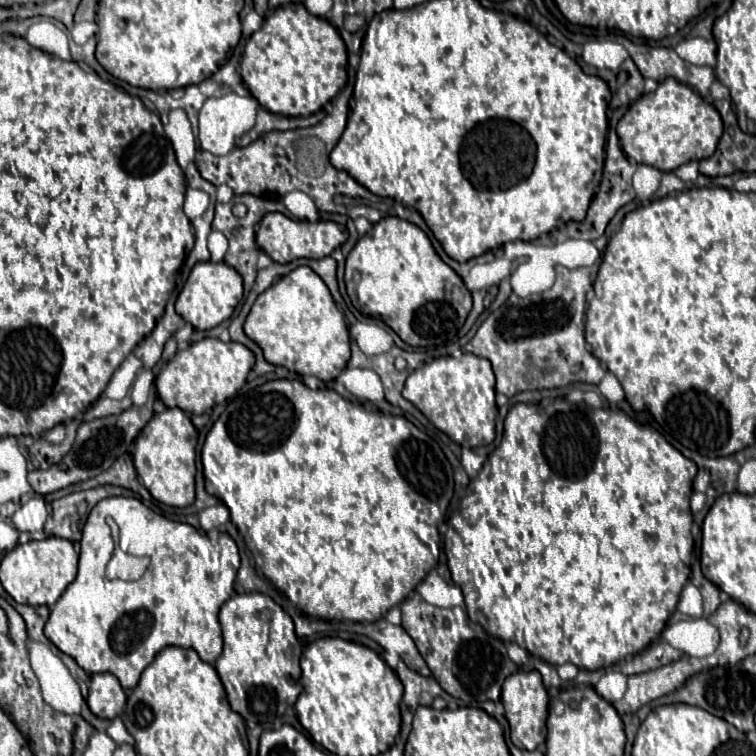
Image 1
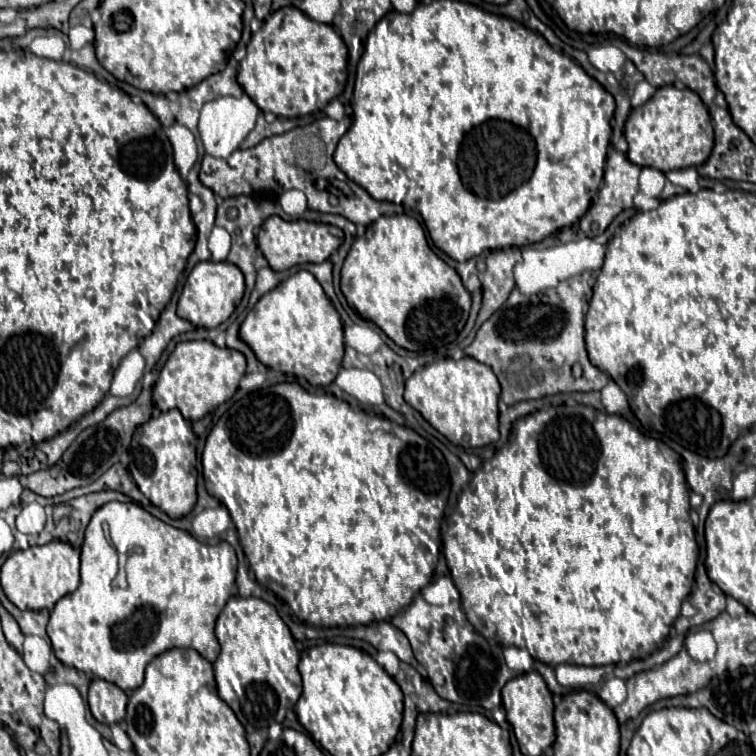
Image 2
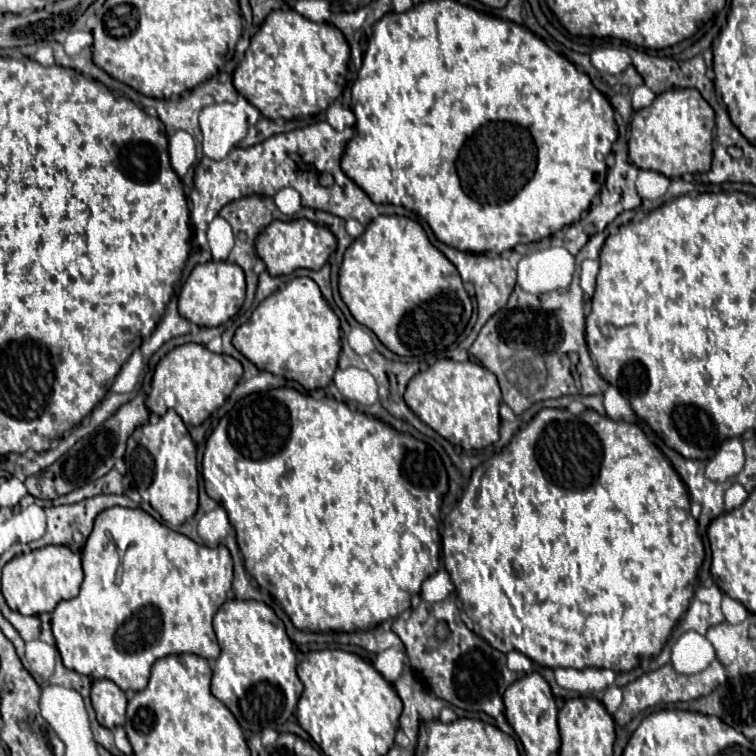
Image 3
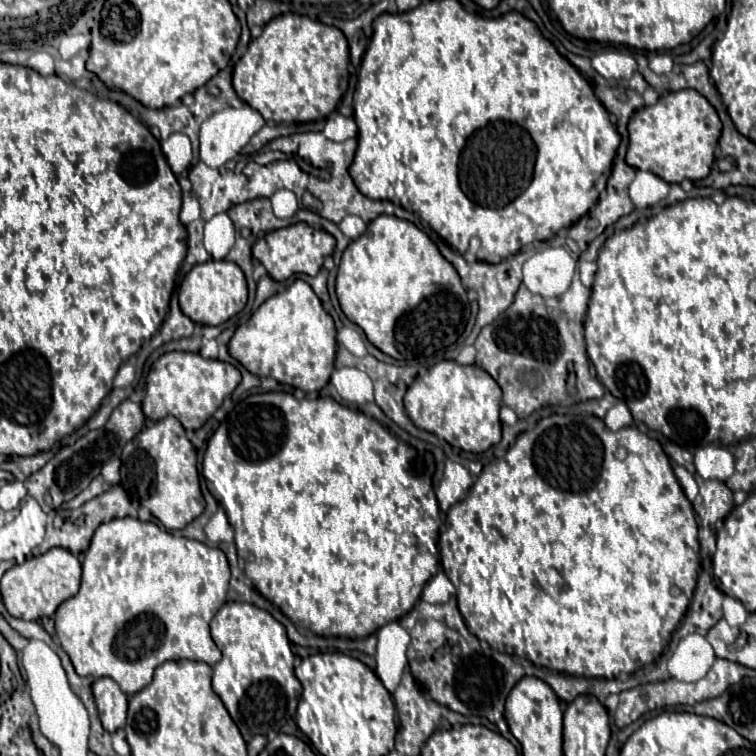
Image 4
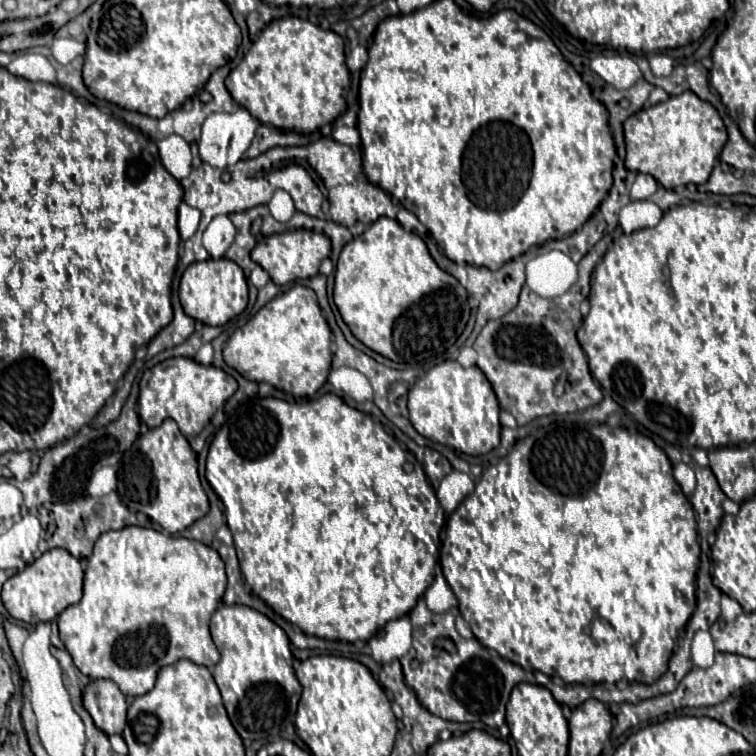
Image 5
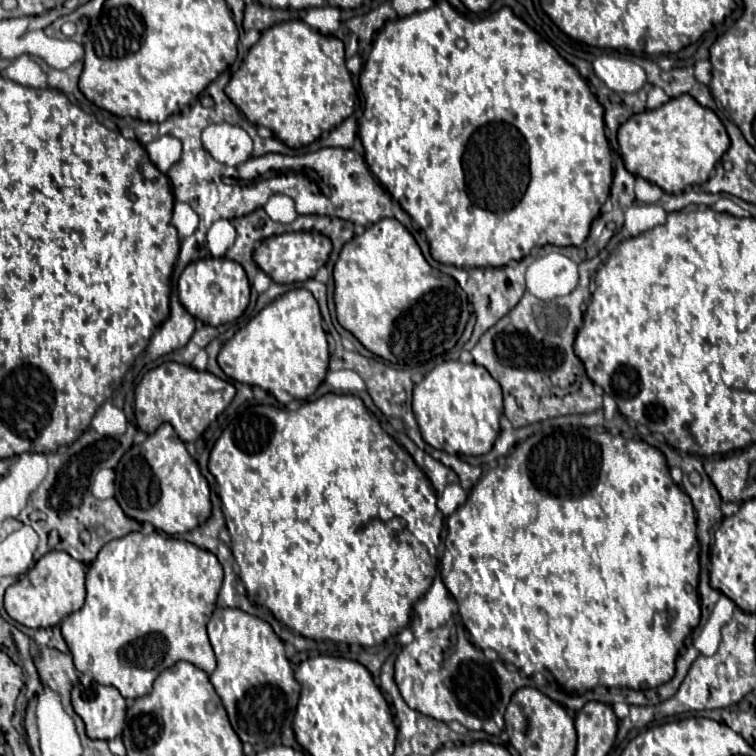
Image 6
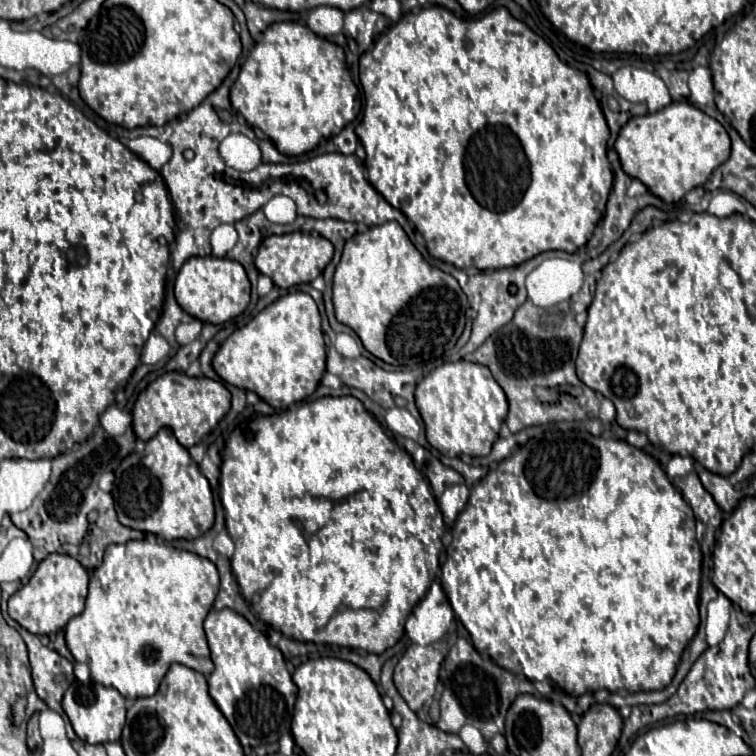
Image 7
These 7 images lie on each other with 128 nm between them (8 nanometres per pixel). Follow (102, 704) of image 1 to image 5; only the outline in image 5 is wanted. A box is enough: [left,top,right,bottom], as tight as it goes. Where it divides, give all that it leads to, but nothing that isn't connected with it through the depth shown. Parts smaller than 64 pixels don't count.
[84,680,128,734]

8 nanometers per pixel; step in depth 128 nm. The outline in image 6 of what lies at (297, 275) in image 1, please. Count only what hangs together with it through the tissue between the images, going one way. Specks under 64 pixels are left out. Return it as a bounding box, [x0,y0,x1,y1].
[218,288,328,404]

